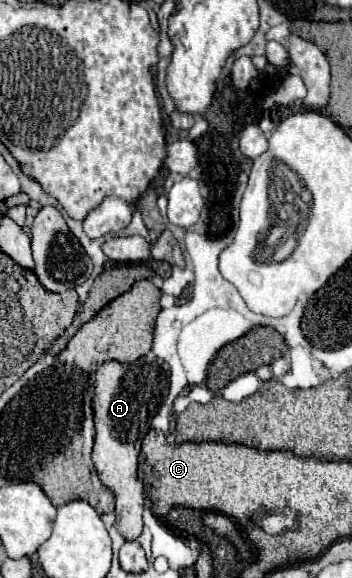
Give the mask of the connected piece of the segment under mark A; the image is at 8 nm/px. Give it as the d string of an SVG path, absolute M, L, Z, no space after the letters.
M153 353L137 359L135 363L119 363L119 361L105 361L99 369L97 369L97 381L95 381L95 394L93 397L93 411L95 429L97 429L97 437L95 437L93 445L93 464L97 469L97 475L101 479L103 485L107 485L115 499L117 499L117 531L125 537L125 539L137 539L143 531L143 503L145 503L145 493L143 493L143 483L138 478L138 457L141 451L141 441L147 435L147 431L151 429L151 419L155 415L155 411L159 409L159 405L163 403L163 399L167 397L169 391L169 367L165 361L159 361Z

